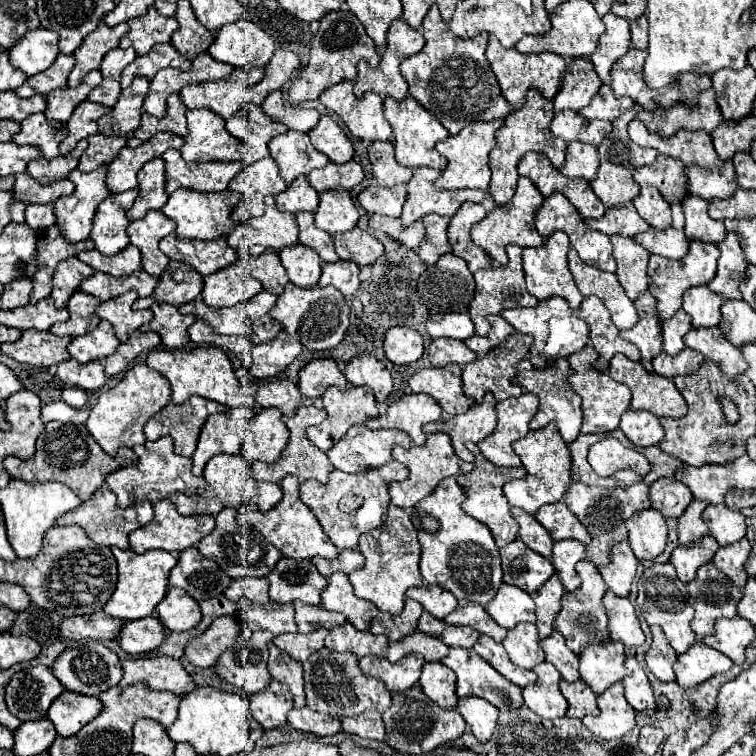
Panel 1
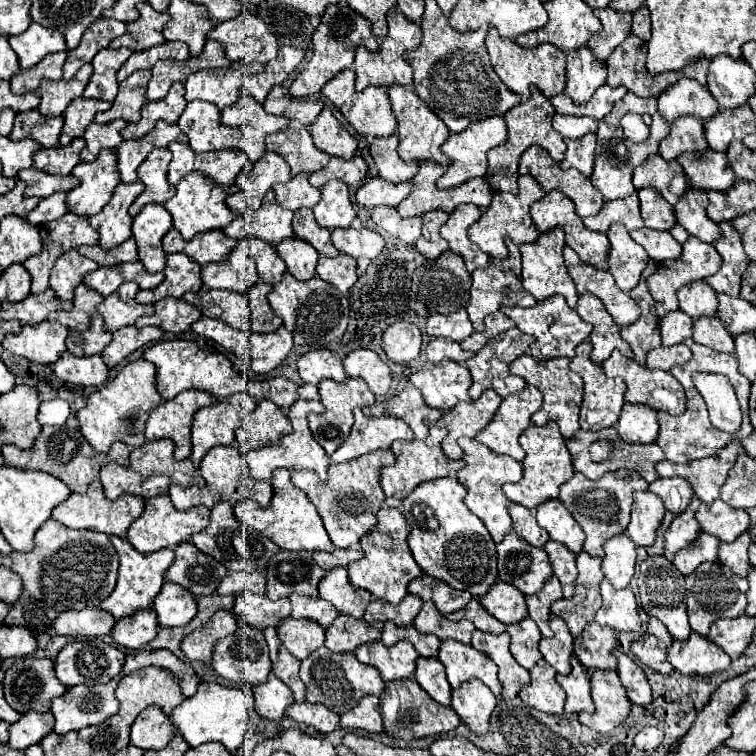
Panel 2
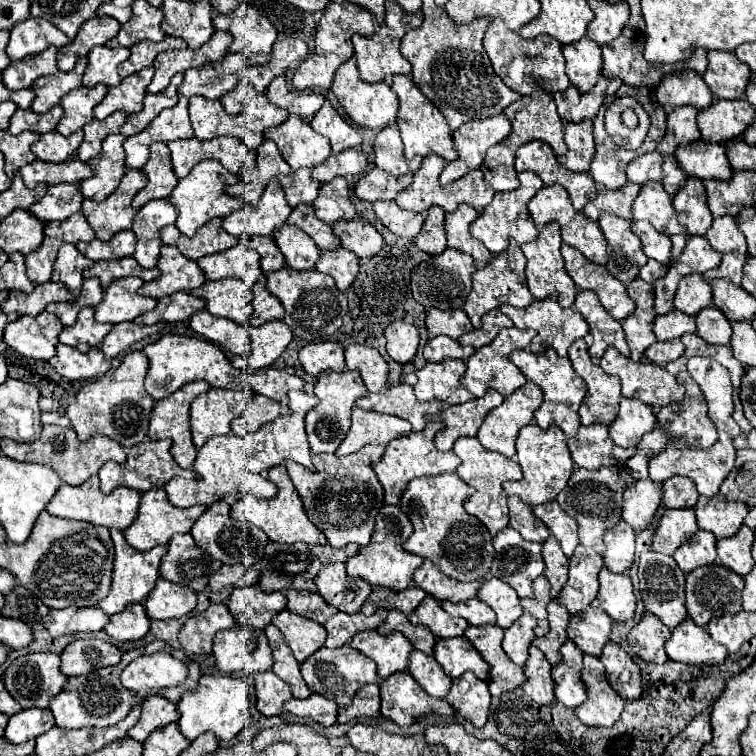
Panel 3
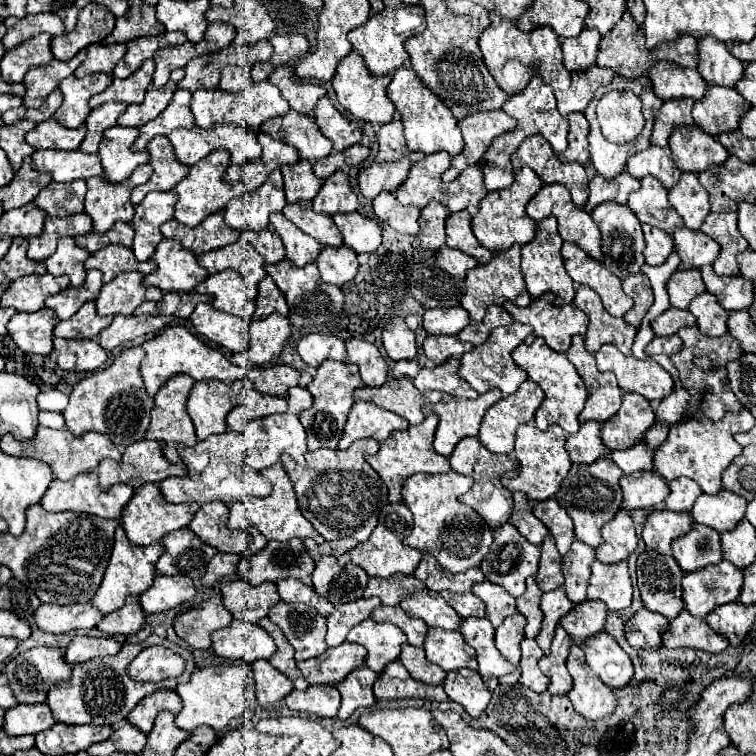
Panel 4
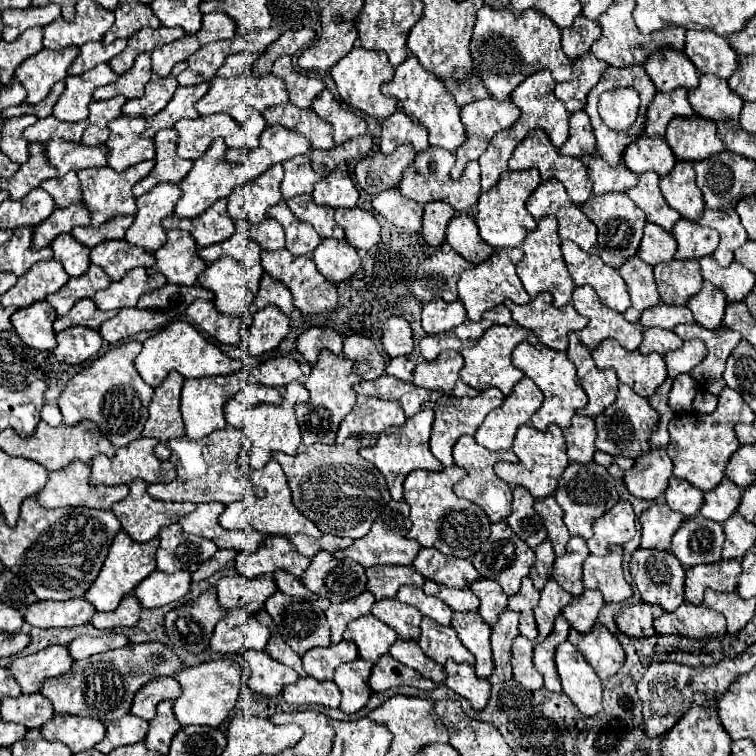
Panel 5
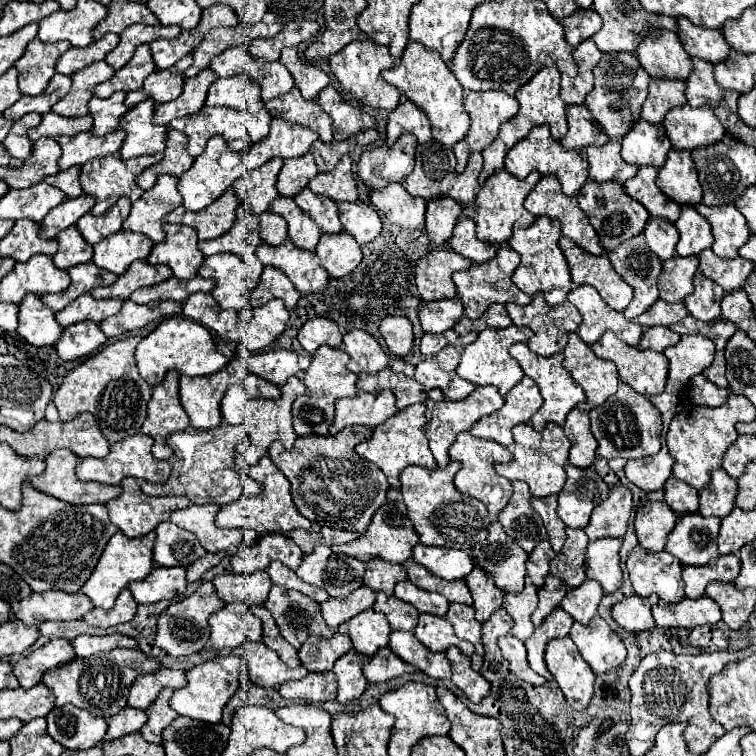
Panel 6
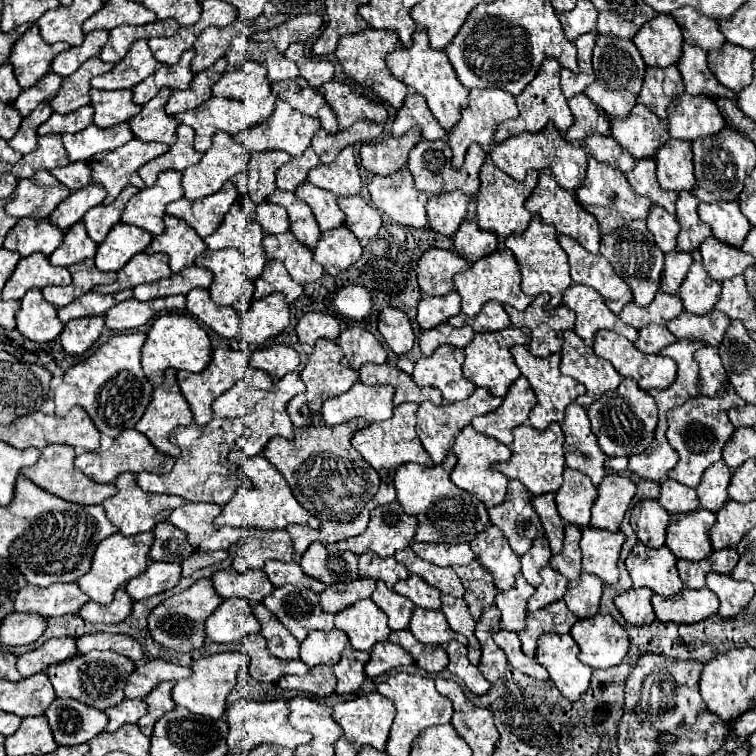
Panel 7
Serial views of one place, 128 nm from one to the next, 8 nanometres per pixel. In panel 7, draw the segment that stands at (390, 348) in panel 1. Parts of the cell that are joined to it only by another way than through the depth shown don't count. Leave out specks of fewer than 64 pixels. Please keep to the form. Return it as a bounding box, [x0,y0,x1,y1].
[378,308,414,354]

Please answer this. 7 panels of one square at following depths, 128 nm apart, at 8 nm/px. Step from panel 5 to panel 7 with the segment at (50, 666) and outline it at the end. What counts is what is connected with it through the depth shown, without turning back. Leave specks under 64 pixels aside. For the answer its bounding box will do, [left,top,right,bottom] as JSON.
[18,636,78,678]

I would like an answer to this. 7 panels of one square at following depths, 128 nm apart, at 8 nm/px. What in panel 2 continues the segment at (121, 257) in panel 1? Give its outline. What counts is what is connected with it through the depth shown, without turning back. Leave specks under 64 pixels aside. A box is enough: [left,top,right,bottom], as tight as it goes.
[78,238,138,266]

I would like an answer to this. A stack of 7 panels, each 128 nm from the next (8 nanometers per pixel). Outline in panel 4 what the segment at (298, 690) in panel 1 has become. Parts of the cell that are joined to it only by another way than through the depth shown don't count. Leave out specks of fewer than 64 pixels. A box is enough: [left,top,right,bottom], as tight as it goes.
[260,618,308,690]

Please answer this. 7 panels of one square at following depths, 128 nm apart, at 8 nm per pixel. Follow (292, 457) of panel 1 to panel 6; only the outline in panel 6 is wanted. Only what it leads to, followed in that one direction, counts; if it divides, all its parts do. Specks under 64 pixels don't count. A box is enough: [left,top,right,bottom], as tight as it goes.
[244,376,308,464]

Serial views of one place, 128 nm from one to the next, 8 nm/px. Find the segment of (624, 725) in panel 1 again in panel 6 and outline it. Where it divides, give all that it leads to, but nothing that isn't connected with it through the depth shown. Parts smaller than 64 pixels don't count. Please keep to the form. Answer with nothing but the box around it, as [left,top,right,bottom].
[544,636,596,706]

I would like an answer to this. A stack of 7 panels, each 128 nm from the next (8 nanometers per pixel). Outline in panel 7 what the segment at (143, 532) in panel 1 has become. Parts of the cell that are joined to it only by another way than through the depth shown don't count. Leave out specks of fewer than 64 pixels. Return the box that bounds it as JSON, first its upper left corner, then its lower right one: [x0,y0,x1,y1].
[102,472,186,536]

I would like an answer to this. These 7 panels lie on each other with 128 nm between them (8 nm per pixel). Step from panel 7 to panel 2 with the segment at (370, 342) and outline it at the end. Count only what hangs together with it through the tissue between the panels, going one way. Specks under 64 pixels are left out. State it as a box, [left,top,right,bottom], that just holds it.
[342,350,392,396]

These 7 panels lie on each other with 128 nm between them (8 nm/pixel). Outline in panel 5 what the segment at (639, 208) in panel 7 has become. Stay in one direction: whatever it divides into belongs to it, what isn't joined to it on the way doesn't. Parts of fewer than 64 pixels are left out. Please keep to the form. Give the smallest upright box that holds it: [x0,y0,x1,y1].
[580,192,646,268]

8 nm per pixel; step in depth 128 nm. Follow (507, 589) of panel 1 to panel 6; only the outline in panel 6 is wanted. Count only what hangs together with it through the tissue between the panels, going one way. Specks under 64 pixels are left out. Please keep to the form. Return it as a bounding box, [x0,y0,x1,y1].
[464,568,504,622]

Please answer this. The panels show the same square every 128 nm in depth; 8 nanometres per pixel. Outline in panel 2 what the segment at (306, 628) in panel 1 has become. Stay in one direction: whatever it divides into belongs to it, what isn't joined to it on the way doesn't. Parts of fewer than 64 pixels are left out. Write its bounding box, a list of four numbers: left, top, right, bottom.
[290,594,338,628]

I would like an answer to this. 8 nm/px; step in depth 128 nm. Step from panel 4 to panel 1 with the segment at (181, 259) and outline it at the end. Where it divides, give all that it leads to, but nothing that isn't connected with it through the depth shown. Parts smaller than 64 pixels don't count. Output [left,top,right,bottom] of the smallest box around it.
[132,260,202,310]

